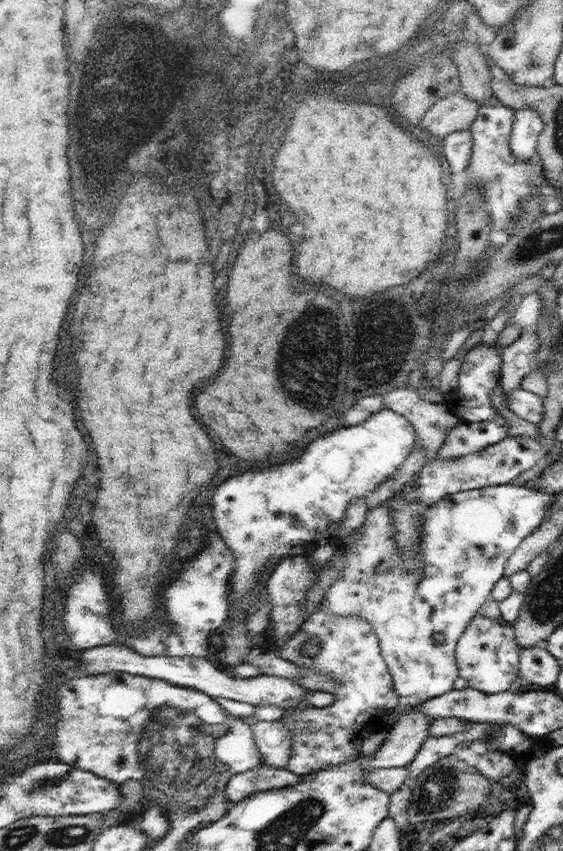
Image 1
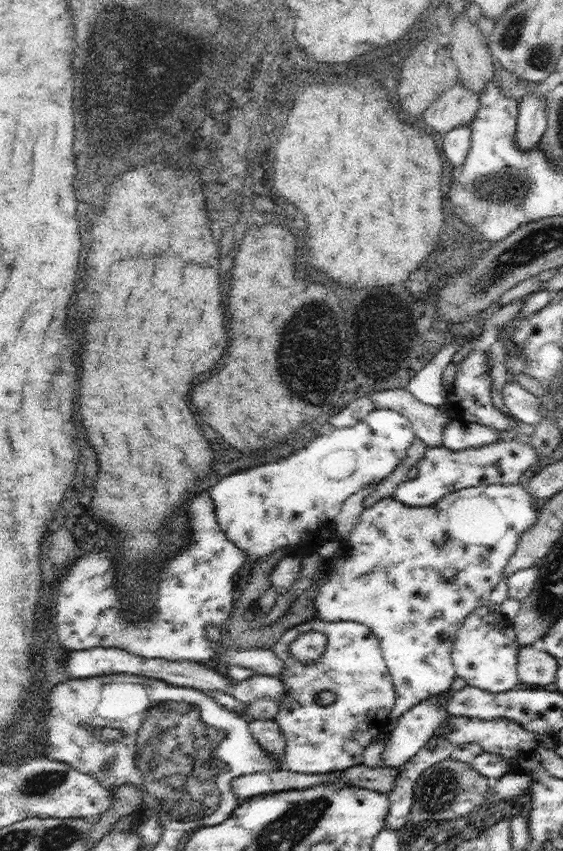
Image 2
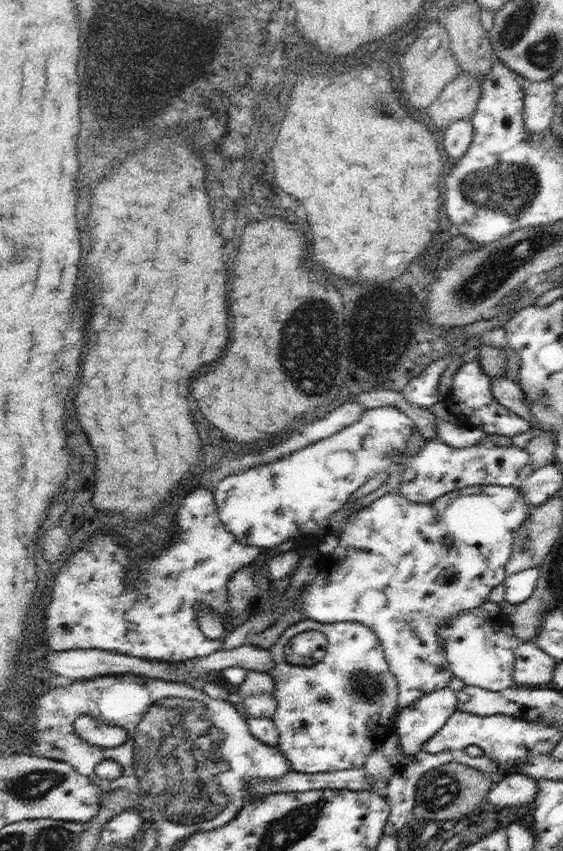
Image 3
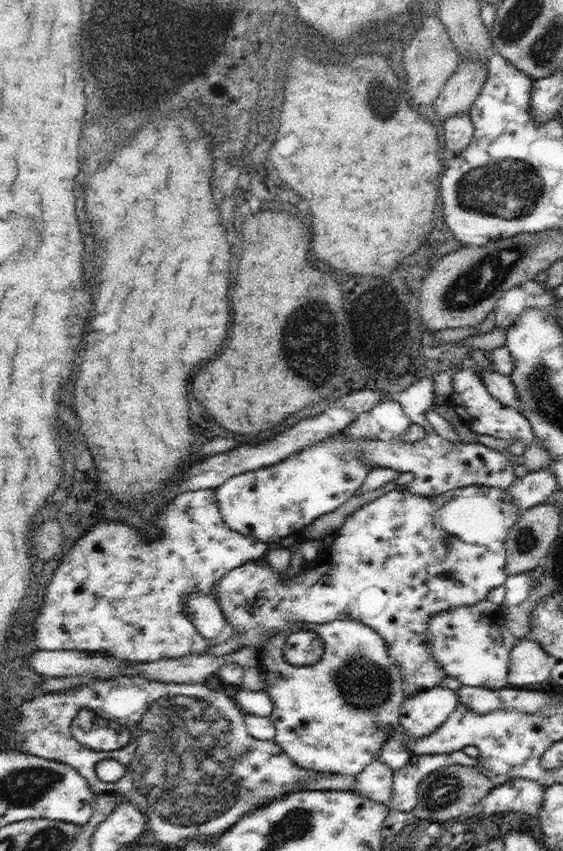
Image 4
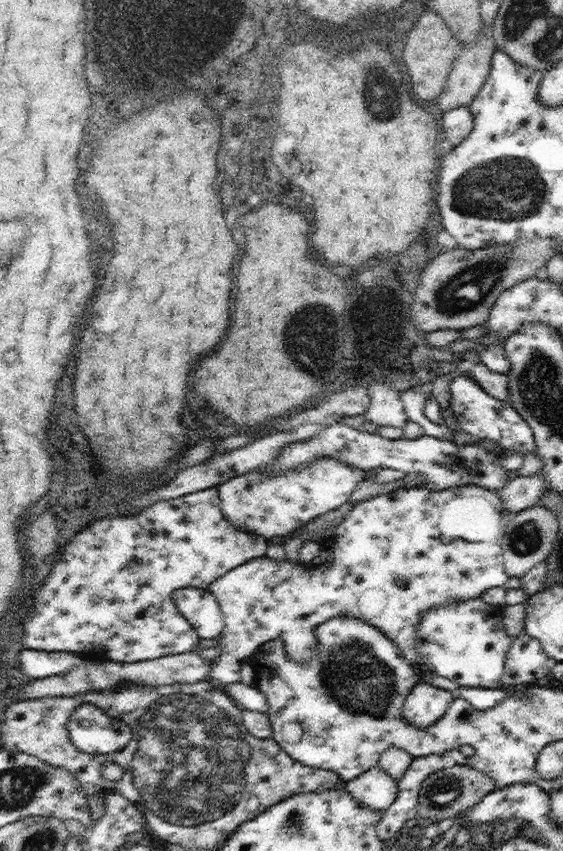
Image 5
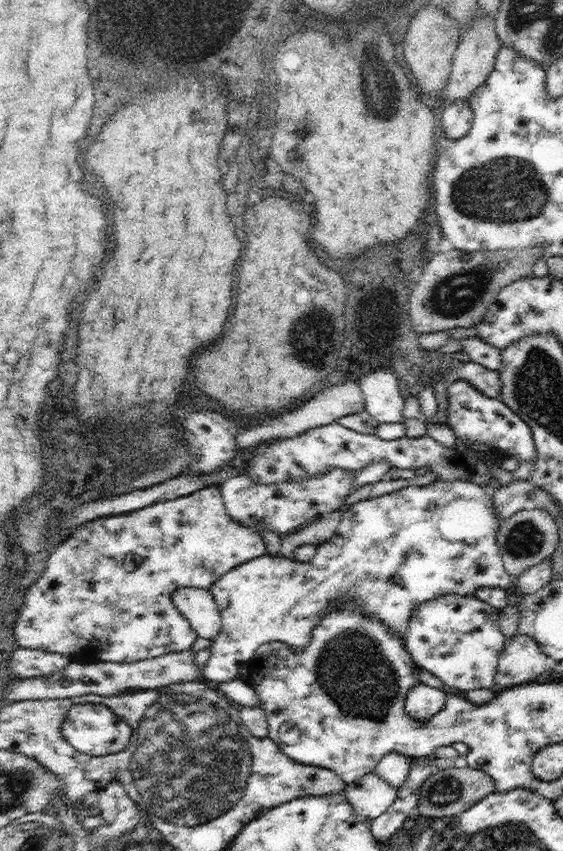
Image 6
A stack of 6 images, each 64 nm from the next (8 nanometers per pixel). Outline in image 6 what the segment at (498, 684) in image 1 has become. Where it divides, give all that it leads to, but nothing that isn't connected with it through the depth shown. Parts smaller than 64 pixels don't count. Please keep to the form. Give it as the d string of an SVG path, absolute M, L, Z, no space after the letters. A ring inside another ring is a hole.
M445 594L425 602L413 610L407 622L405 650L419 670L437 676L449 692L469 692L477 688L491 688L497 668L497 654L505 646L505 636L499 632L499 614L491 604L475 596Z

